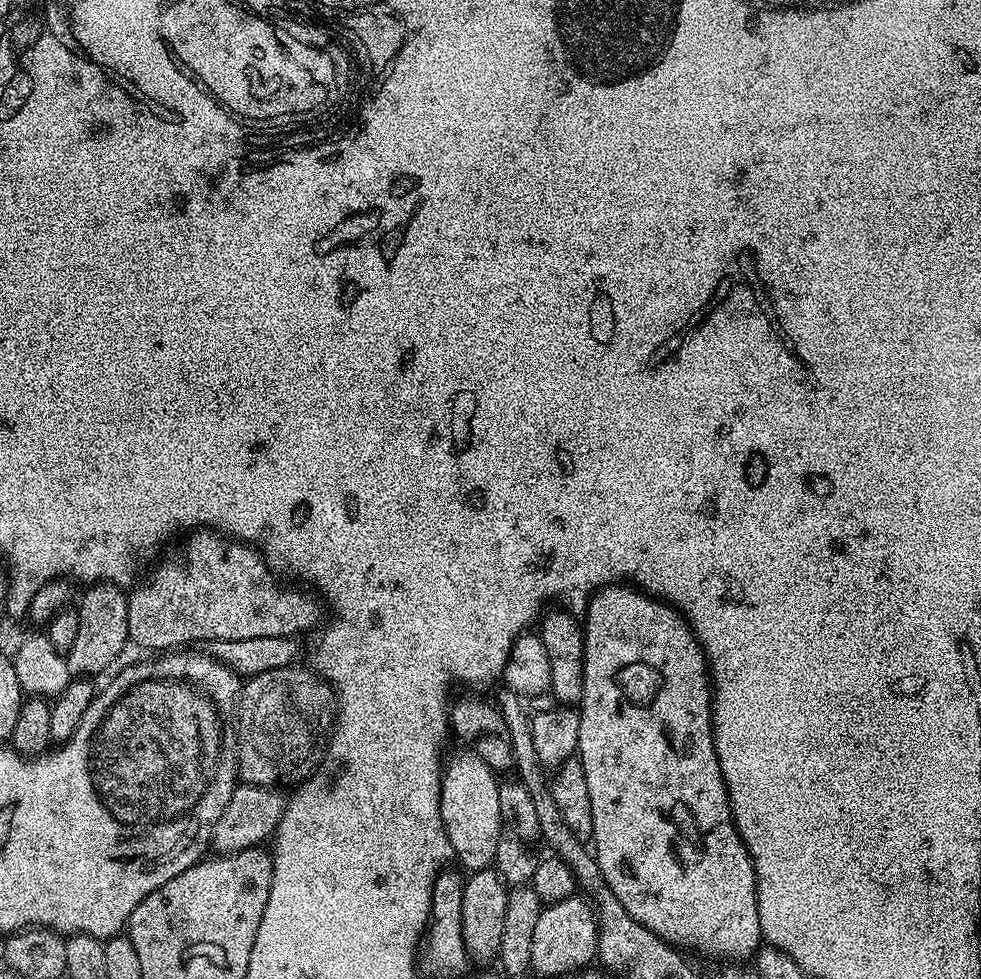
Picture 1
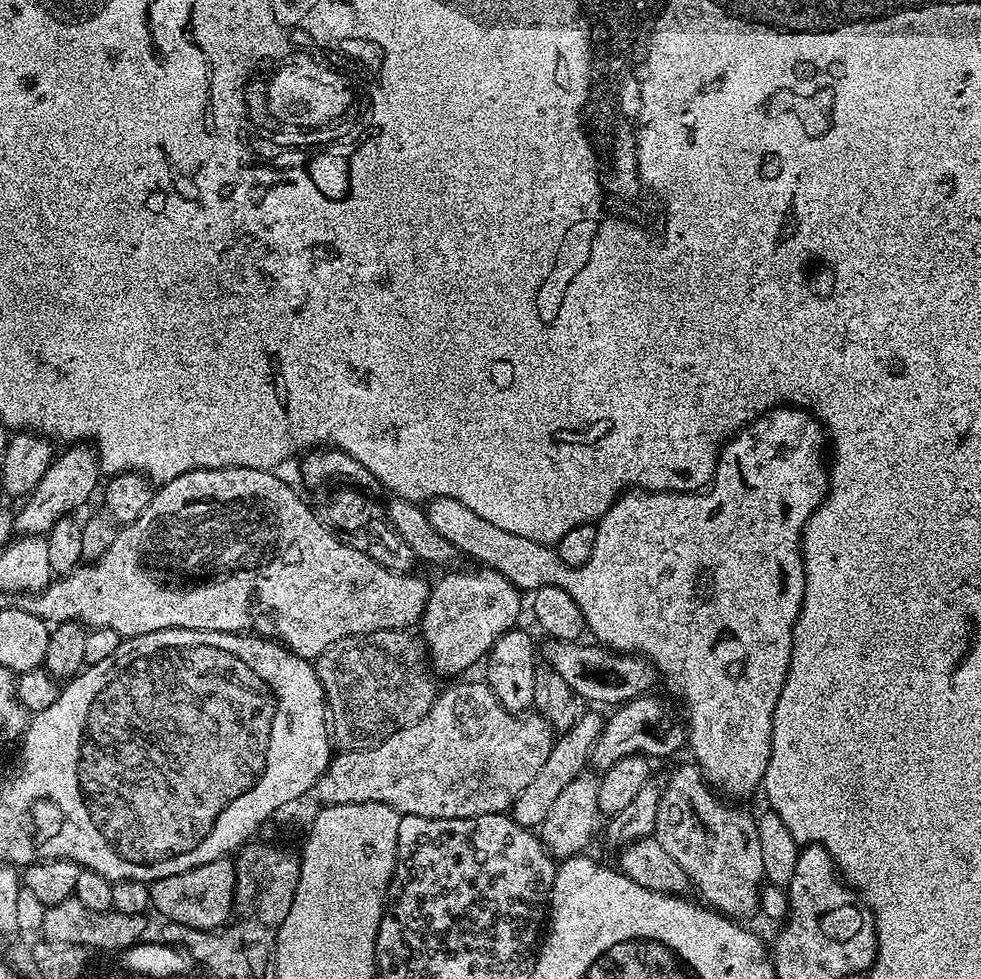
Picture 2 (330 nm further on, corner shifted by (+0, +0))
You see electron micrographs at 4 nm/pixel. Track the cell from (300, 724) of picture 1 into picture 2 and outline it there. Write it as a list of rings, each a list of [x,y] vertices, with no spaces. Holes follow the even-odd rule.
[[[387,628],[347,636],[316,657],[314,667],[324,691],[330,740],[340,752],[361,752],[378,746],[390,734],[418,722],[432,711],[438,687],[420,669],[422,648],[417,637],[410,633]]]

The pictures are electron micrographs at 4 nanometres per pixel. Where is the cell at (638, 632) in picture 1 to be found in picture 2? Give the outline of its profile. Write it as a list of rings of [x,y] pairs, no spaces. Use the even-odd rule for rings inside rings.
[[[777,406],[770,412],[764,413],[763,416],[753,420],[751,424],[740,429],[723,448],[720,449],[720,456],[716,460],[716,474],[712,477],[710,490],[701,492],[645,492],[643,490],[628,490],[616,497],[616,501],[612,503],[611,510],[604,516],[601,516],[596,524],[596,537],[594,538],[594,550],[590,550],[590,558],[586,558],[586,562],[580,565],[579,568],[570,568],[567,564],[563,564],[558,558],[555,547],[547,544],[539,544],[530,538],[522,538],[522,534],[510,534],[510,530],[498,530],[498,526],[494,526],[490,522],[486,522],[486,518],[478,518],[478,514],[474,514],[474,510],[470,510],[466,506],[462,506],[462,502],[454,499],[446,499],[437,497],[435,500],[427,501],[426,513],[430,526],[434,530],[438,530],[438,534],[442,534],[442,538],[446,538],[446,542],[450,542],[455,546],[459,553],[468,556],[473,556],[477,565],[485,568],[493,568],[498,574],[502,574],[502,578],[506,578],[514,587],[523,589],[525,587],[524,580],[536,580],[535,582],[543,582],[545,584],[553,584],[562,590],[566,590],[566,594],[570,594],[570,598],[574,598],[574,602],[578,602],[578,610],[582,610],[582,618],[584,619],[587,631],[593,632],[595,639],[599,641],[605,648],[611,648],[614,652],[622,652],[625,654],[639,654],[641,657],[647,658],[654,665],[655,671],[664,675],[664,684],[668,687],[668,692],[672,696],[677,696],[680,699],[680,704],[684,707],[684,716],[688,719],[688,744],[686,740],[686,748],[692,751],[692,756],[695,767],[700,770],[705,780],[717,793],[728,796],[748,796],[752,791],[759,789],[764,783],[764,775],[766,774],[766,766],[770,762],[770,746],[772,745],[772,723],[774,722],[774,706],[778,706],[778,698],[782,692],[782,686],[786,682],[786,674],[790,666],[790,658],[792,657],[792,631],[796,625],[796,619],[800,616],[802,610],[802,602],[804,601],[804,559],[800,553],[800,537],[804,534],[804,527],[812,513],[816,511],[819,504],[824,501],[824,497],[828,495],[828,472],[826,471],[826,433],[819,420],[812,415],[811,412],[806,412],[802,408],[794,408],[791,406]]]

